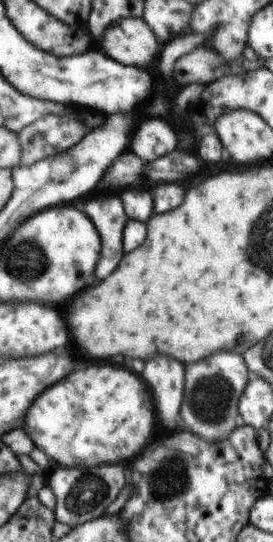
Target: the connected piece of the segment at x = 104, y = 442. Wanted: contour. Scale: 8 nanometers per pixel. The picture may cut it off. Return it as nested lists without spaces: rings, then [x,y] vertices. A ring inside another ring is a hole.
[[[93,364],[69,373],[67,380],[56,382],[45,392],[41,392],[29,407],[21,429],[29,434],[33,444],[43,450],[48,458],[52,458],[65,468],[81,468],[117,464],[133,458],[151,440],[153,424],[153,400],[143,380],[139,380],[137,374],[119,366]]]

